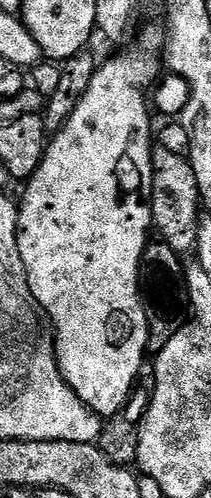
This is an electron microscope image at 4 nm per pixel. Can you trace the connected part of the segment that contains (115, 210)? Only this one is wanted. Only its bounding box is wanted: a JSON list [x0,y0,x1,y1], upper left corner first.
[18,26,165,417]

